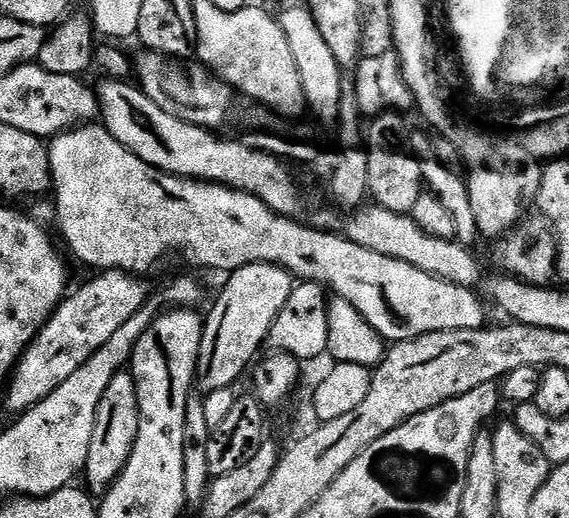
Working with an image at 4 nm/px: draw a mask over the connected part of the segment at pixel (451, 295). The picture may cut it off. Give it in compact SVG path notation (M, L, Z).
M99 123L86 124L63 132L61 136L51 137L48 157L60 232L69 250L82 263L96 268L92 270L145 274L171 252L181 252L190 263L200 268L213 268L223 274L231 274L251 264L276 264L297 281L322 284L339 299L350 302L350 306L354 306L354 310L358 310L358 314L362 314L362 318L366 318L366 322L370 322L378 335L388 342L409 340L442 330L485 327L484 304L473 289L440 280L426 274L426 270L418 270L418 266L410 266L410 262L366 250L366 246L358 246L358 242L349 240L347 235L340 233L339 236L336 230L315 226L307 228L299 224L299 219L278 214L266 206L266 202L248 192L203 180L189 180L187 176L171 176L169 172L158 170L130 154L130 150L126 150L126 146L122 146L122 142L115 140Z

